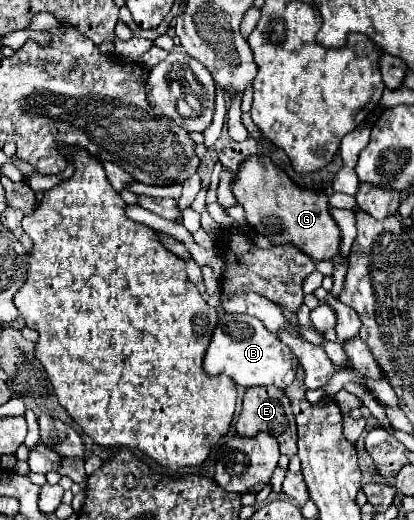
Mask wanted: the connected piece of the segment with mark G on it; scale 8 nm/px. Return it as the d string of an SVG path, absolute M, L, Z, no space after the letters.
M267 154L247 156L233 180L233 196L245 210L245 220L271 244L293 244L309 258L331 260L339 252L341 234L329 214L329 202L323 192L299 188L277 168Z

